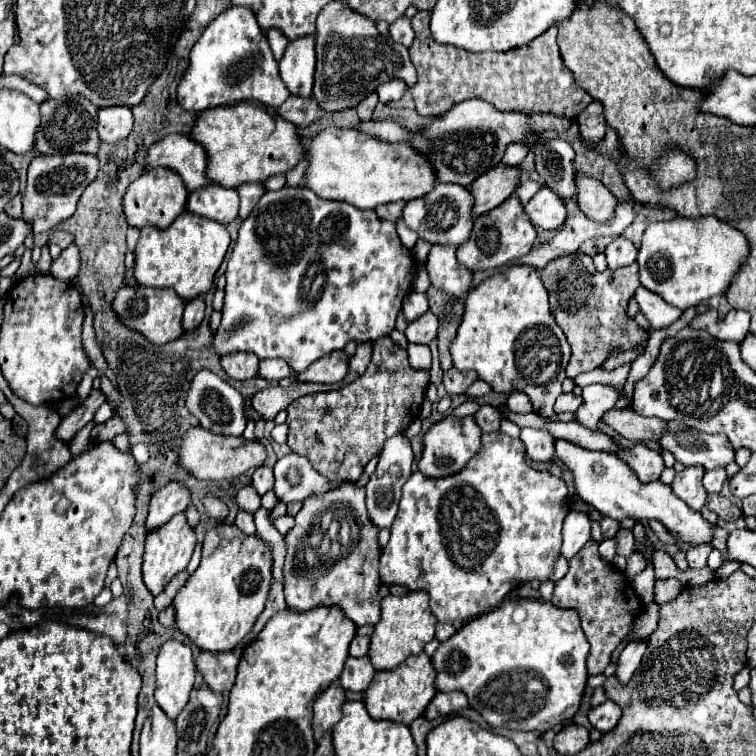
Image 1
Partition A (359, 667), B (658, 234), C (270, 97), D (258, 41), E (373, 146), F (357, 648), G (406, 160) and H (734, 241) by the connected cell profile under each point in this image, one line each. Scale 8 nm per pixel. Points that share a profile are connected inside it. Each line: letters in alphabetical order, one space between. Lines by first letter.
A
B H
C D
E G
F

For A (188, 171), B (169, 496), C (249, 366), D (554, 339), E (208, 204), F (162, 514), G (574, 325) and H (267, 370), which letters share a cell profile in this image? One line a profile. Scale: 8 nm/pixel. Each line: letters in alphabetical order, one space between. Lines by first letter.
A
B F
C
D
E
G
H

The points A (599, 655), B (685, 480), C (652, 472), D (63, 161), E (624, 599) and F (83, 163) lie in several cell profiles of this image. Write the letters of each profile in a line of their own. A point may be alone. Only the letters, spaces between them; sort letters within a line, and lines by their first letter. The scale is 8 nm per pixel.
A E
B
C
D F

